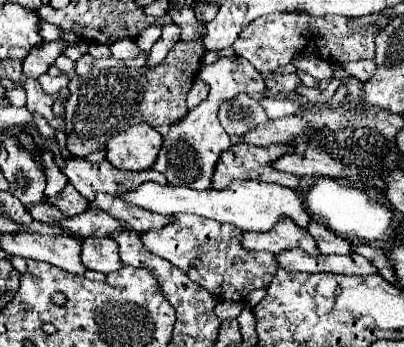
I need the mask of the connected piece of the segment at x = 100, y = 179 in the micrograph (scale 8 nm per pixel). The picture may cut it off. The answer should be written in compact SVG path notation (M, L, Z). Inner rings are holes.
M25 126L25 132L35 140L35 144L37 144L39 148L51 150L51 154L53 154L53 158L55 158L55 164L61 168L61 172L67 176L67 180L75 186L75 190L79 190L89 202L93 200L95 192L107 192L107 194L111 194L111 196L117 196L117 192L133 190L133 188L137 188L139 184L143 184L143 182L147 182L147 180L155 180L155 182L161 182L161 184L167 182L163 174L159 174L159 172L155 172L155 170L151 170L151 168L149 168L149 170L141 170L141 172L129 172L129 170L117 170L117 168L115 168L111 162L107 162L107 160L103 160L103 162L91 162L91 160L79 158L79 156L77 156L77 158L75 158L75 156L65 158L65 156L61 154L59 144L57 144L55 138L51 138L51 146L49 146L49 140L43 138L37 130Z

